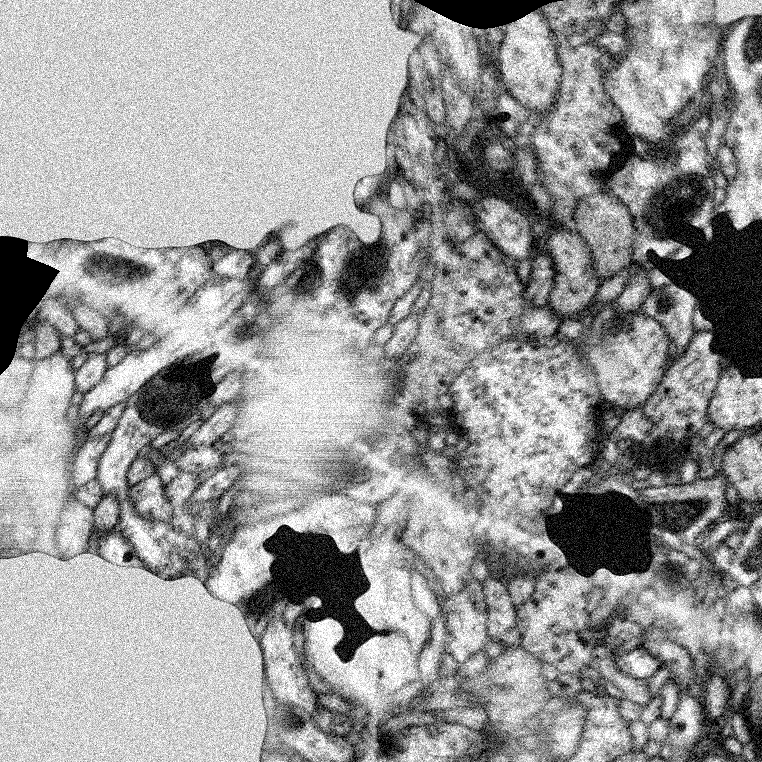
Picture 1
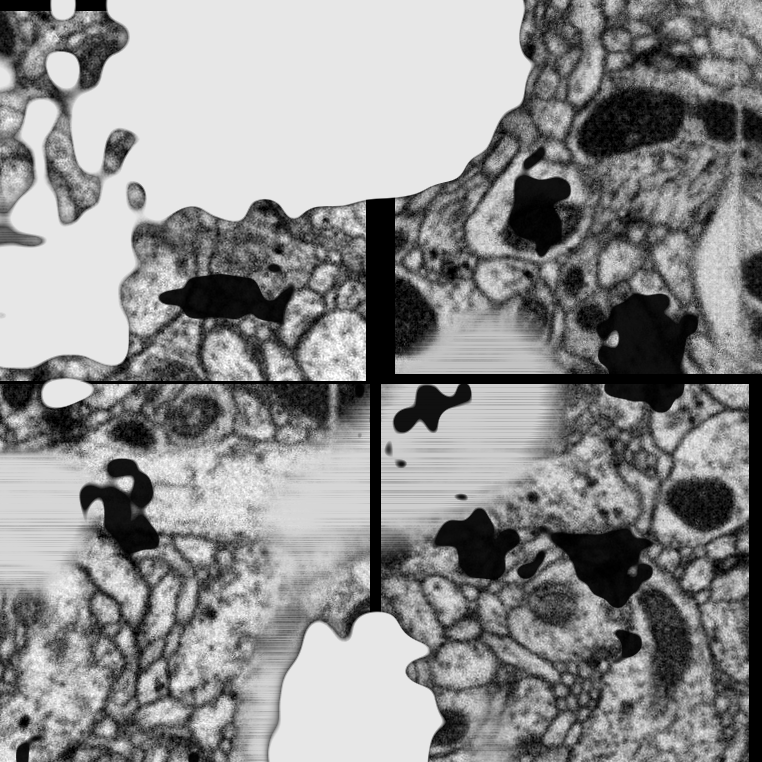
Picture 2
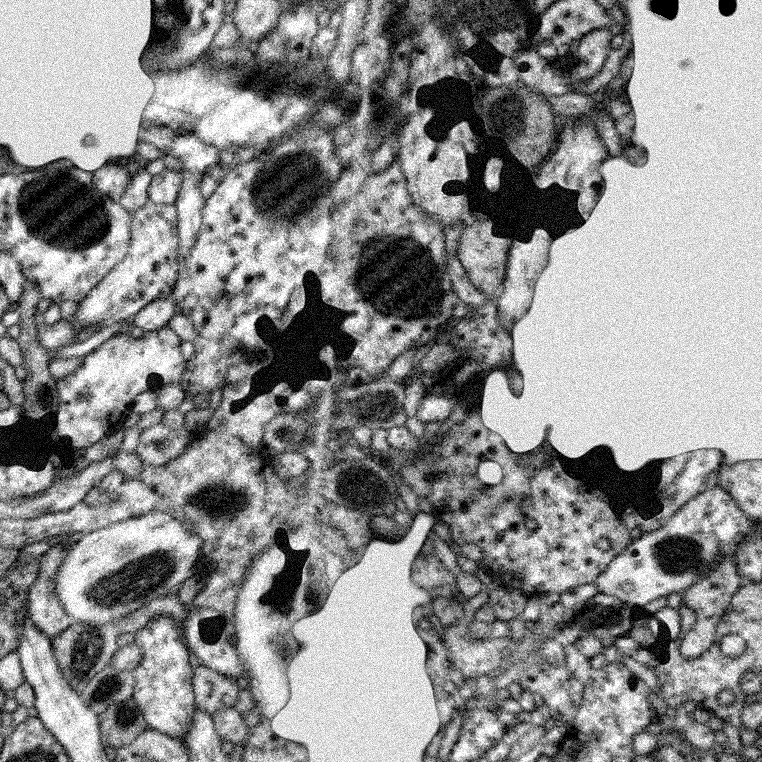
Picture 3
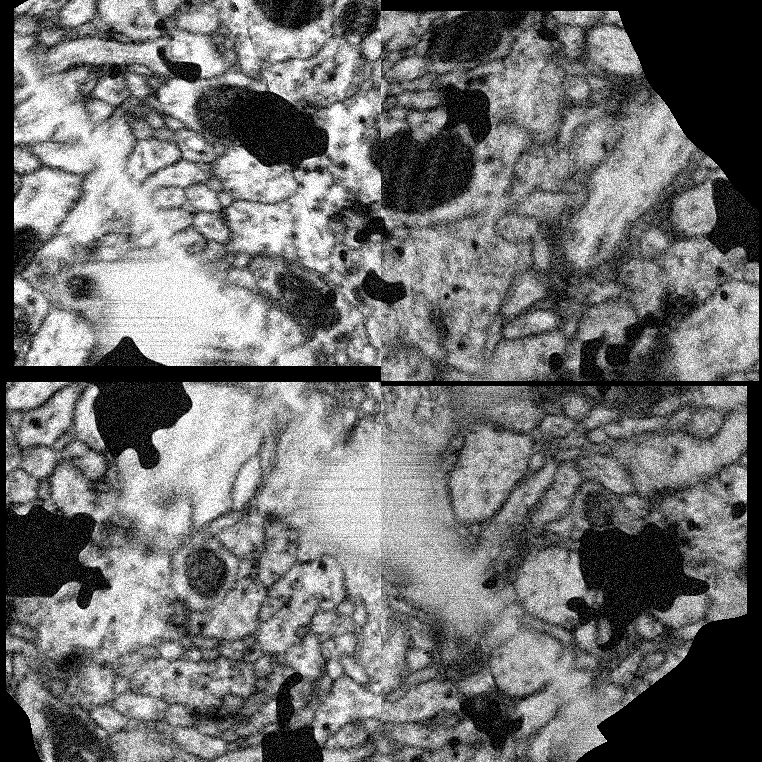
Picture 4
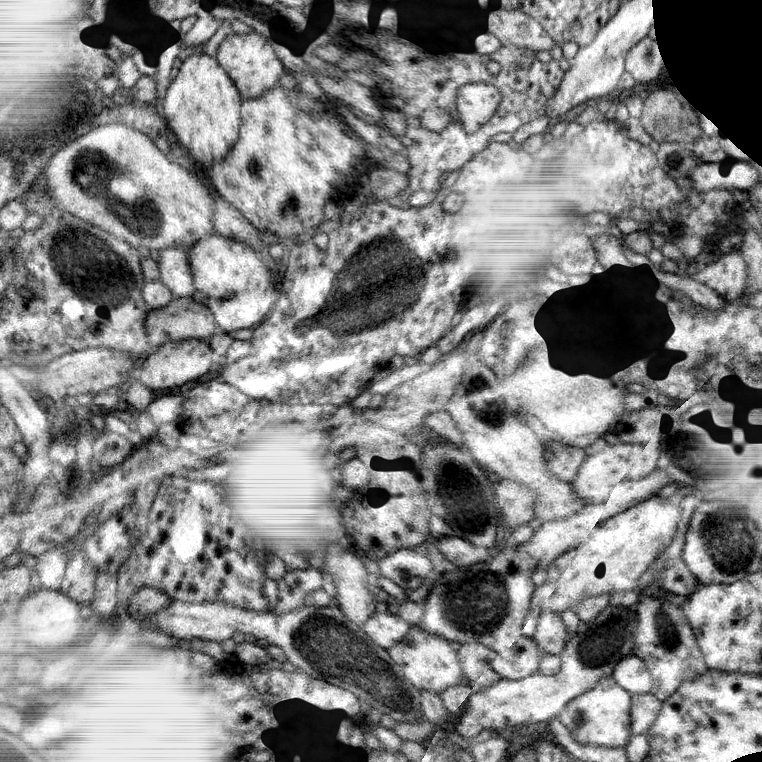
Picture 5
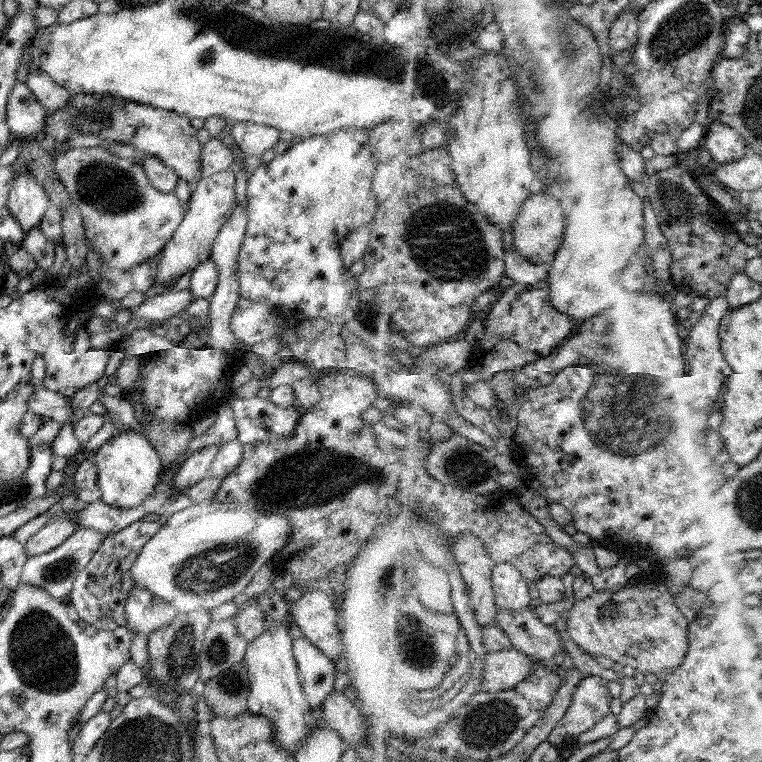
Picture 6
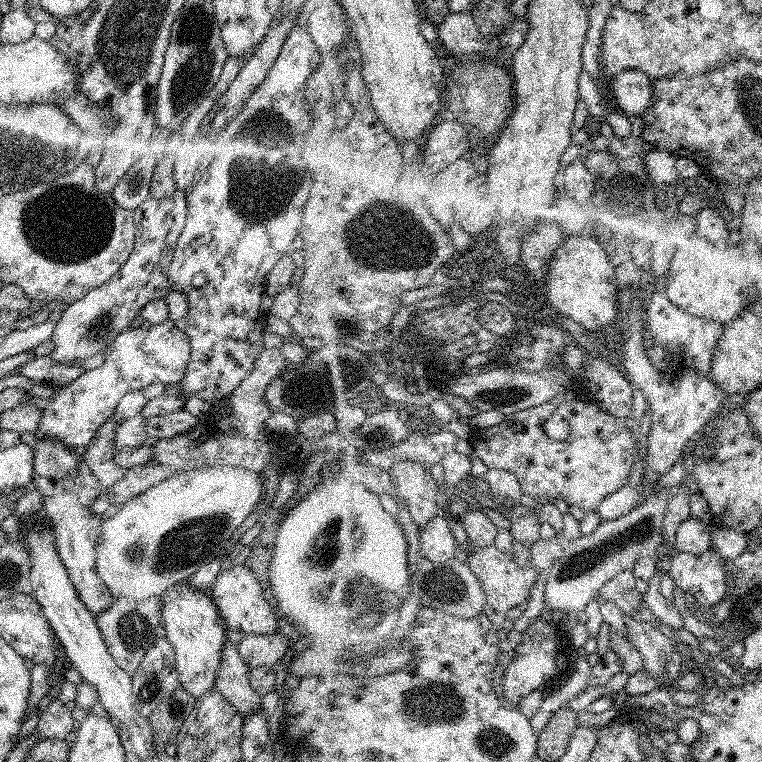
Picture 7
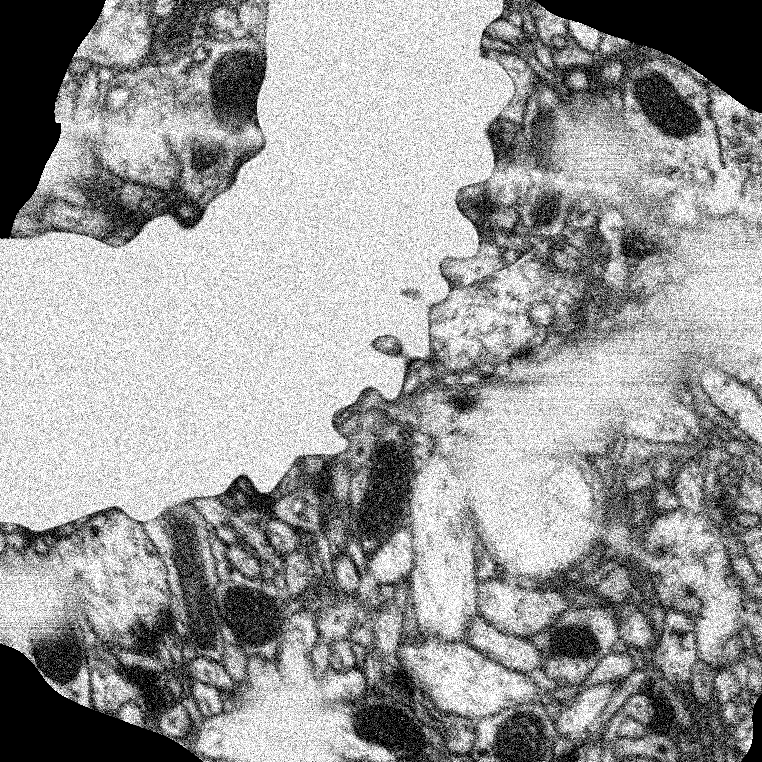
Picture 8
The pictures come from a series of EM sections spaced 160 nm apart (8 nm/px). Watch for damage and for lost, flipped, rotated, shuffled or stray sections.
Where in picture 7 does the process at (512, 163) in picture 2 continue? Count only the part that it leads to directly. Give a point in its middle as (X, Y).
(176, 527)

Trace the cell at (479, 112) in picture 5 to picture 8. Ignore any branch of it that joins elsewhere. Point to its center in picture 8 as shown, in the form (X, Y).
(682, 211)

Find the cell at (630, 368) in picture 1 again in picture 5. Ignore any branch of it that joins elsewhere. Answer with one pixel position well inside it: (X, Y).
(233, 281)

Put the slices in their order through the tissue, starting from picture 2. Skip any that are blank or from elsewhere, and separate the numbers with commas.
2, 6, 3, 7, 4, 1, 8, 5

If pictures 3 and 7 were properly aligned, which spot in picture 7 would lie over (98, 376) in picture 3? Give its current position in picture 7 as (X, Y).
(99, 370)

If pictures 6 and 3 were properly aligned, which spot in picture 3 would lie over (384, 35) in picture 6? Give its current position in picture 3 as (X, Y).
(340, 64)

